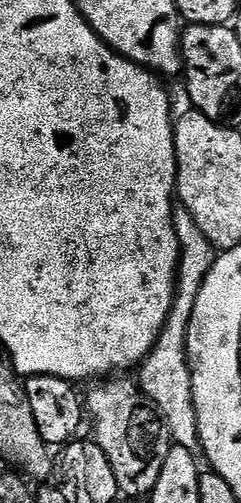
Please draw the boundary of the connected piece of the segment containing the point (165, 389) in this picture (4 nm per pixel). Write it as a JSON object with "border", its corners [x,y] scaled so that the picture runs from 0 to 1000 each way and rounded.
{"border":[[[734,414],[714,433],[747,483],[747,537],[730,541],[730,592],[697,640],[647,676],[647,688],[618,698],[610,716],[589,722],[589,734],[614,740],[614,751],[589,757],[589,771],[664,815],[718,879],[772,889],[772,897],[813,901],[830,893],[830,859],[822,825],[805,809],[797,736],[780,724],[780,652],[788,634],[805,626],[805,602],[822,602],[822,579],[838,579],[838,563],[880,537],[884,523],[896,521],[905,497],[838,463],[780,416]]]}

